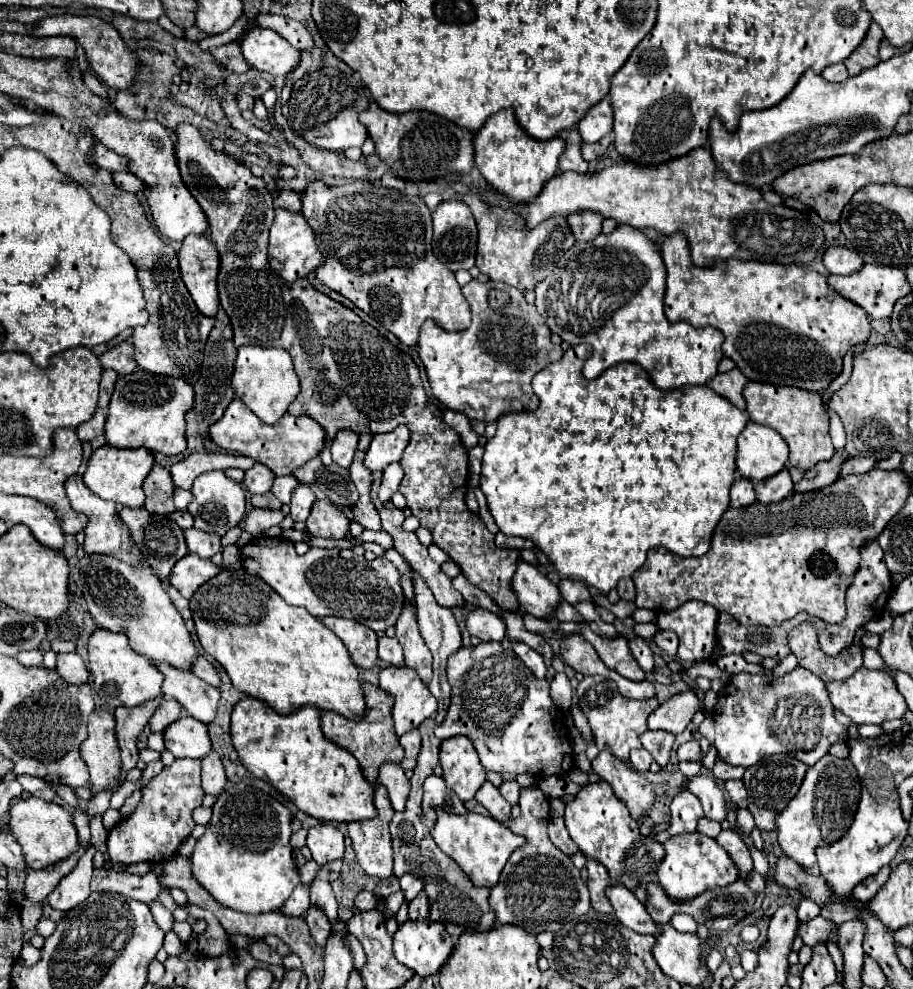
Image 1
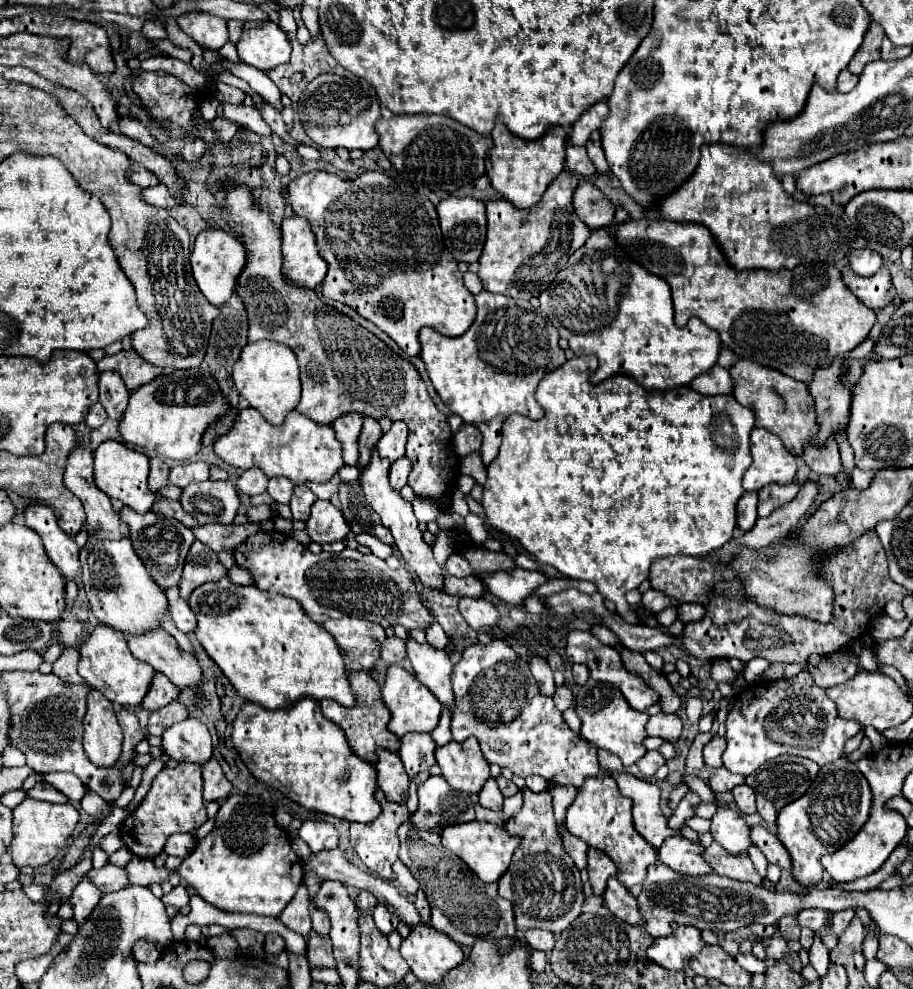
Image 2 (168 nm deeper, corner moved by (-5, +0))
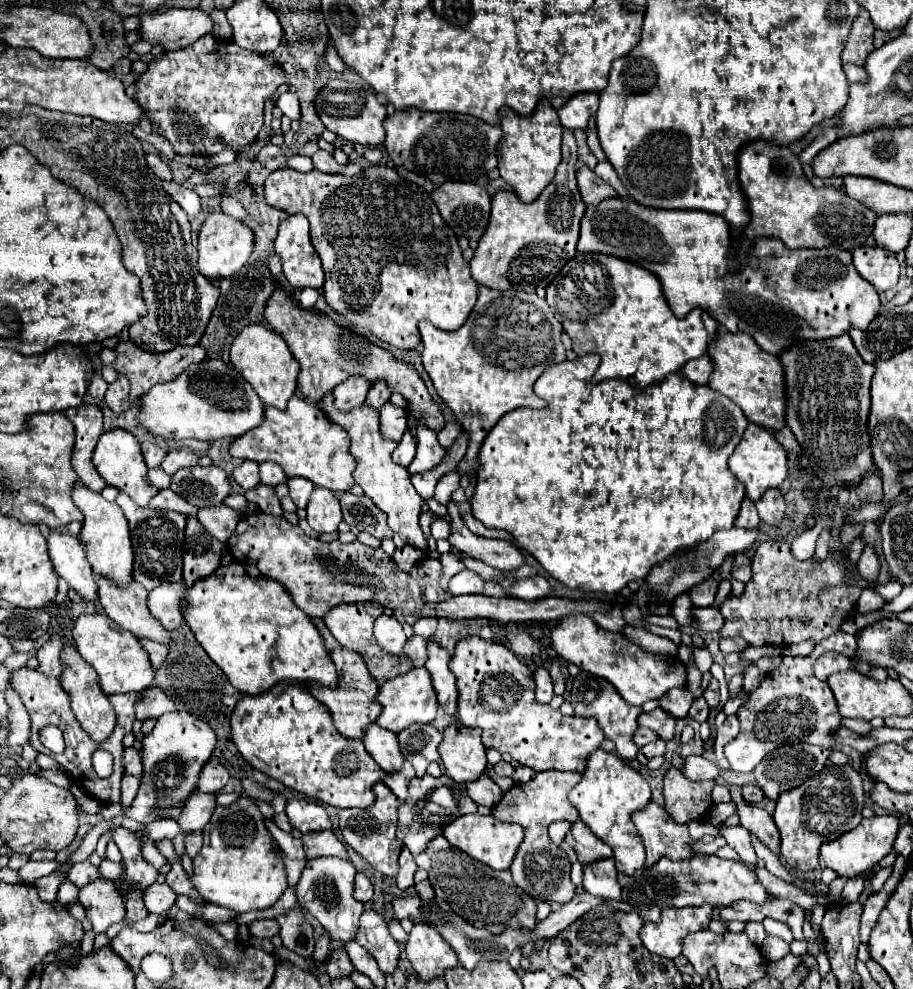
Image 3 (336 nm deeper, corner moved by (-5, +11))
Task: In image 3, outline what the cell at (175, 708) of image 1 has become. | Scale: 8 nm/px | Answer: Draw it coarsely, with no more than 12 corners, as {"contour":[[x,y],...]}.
{"contour":[[158,685],[144,689],[134,707],[140,721],[176,709]]}

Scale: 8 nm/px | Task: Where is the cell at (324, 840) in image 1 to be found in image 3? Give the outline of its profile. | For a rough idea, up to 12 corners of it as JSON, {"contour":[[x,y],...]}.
{"contour":[[290,797],[284,811],[300,833],[330,829],[312,799]]}

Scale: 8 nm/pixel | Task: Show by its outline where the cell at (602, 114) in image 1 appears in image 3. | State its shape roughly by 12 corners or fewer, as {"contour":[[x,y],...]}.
{"contour":[[578,93],[558,109],[562,127],[586,129],[598,93]]}

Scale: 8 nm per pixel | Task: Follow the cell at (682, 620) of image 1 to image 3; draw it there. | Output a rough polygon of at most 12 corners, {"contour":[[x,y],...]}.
{"contour":[[718,575],[698,583],[692,591],[696,607],[714,603],[714,595],[720,583]]}

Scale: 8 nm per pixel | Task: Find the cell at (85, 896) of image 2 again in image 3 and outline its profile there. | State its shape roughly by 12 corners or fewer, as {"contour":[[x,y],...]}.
{"contour":[[96,879],[80,889],[94,933],[126,917],[116,881]]}

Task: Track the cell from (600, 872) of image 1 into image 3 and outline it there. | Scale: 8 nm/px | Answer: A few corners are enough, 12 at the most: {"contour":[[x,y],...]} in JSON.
{"contour":[[580,819],[564,839],[574,847],[582,865],[612,857]]}

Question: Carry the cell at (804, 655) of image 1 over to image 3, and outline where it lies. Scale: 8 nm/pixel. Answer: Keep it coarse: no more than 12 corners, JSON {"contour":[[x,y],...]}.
{"contour":[[824,653],[814,673],[826,681],[832,673],[846,671],[850,659],[842,653]]}

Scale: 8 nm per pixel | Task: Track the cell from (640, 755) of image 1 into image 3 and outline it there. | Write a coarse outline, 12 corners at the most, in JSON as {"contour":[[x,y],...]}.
{"contour":[[662,739],[644,745],[638,761],[646,765],[652,757],[666,753]]}

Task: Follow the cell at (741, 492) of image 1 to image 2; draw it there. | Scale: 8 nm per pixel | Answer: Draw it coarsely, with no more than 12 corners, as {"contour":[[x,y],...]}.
{"contour":[[756,492],[738,500],[738,526],[750,530],[758,518]]}

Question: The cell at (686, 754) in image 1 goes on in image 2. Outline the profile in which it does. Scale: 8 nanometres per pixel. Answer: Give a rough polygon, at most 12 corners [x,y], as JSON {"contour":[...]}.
{"contour":[[712,736],[704,746],[704,764],[710,768],[722,766],[726,740]]}

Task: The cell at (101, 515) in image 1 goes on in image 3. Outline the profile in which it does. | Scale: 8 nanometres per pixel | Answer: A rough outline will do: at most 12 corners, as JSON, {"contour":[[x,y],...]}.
{"contour":[[84,401],[64,415],[76,427],[72,465],[78,479],[100,493],[106,483],[92,465],[102,409]]}

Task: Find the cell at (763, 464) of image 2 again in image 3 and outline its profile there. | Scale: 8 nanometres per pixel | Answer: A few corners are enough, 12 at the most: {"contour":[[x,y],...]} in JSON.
{"contour":[[748,423],[728,467],[758,501],[788,475],[786,449]]}

